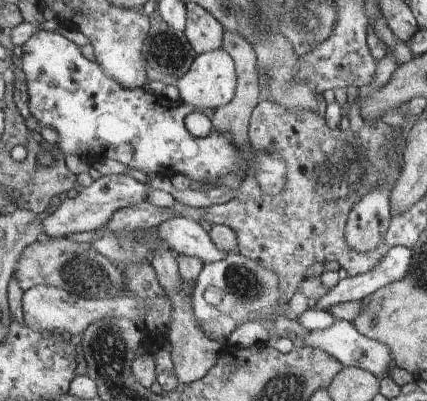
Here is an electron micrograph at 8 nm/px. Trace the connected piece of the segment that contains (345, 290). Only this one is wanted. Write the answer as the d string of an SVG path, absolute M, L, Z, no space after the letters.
M405 245L394 247L382 261L357 277L346 277L318 298L315 309L329 311L333 305L349 301L362 301L380 287L398 282L405 277L411 263L411 250Z

